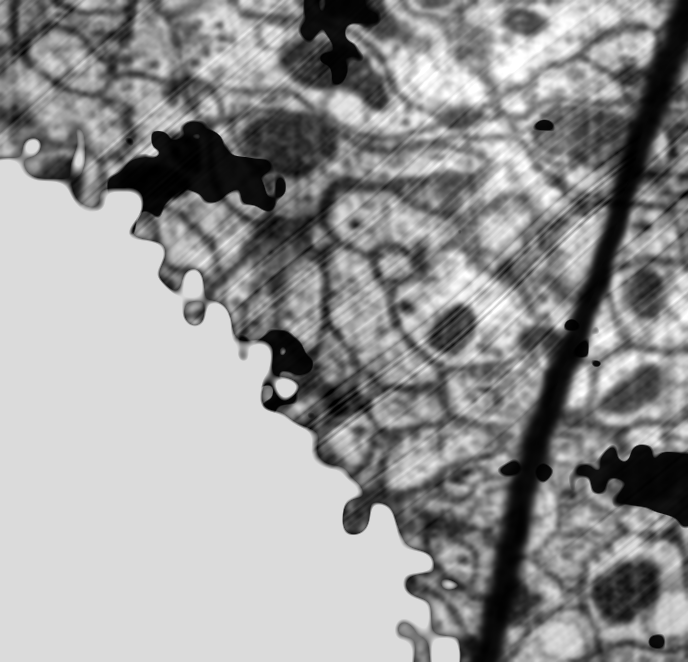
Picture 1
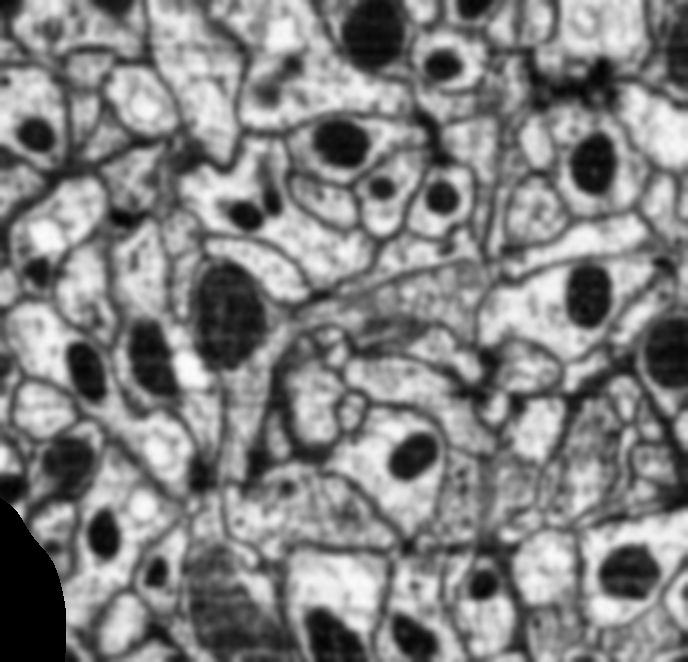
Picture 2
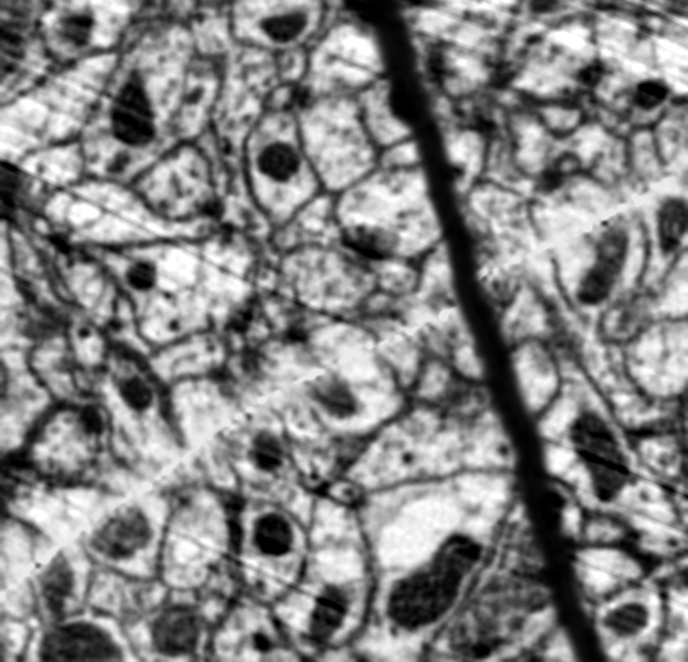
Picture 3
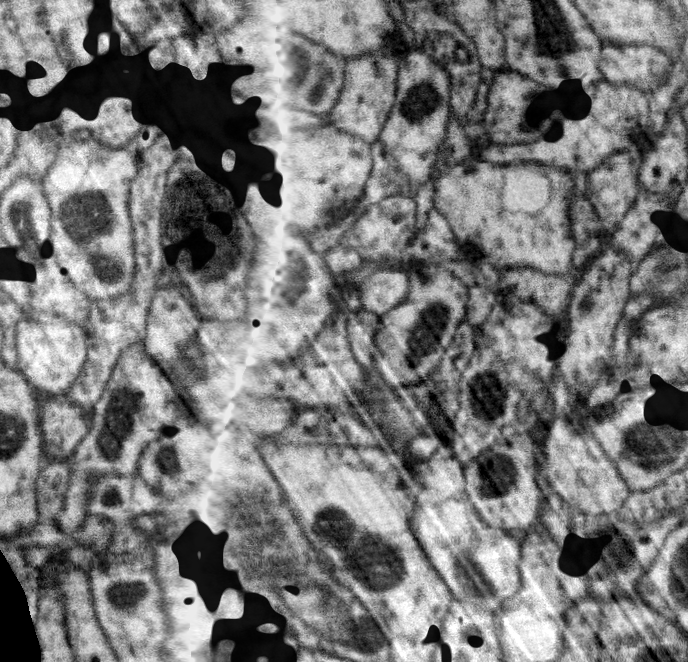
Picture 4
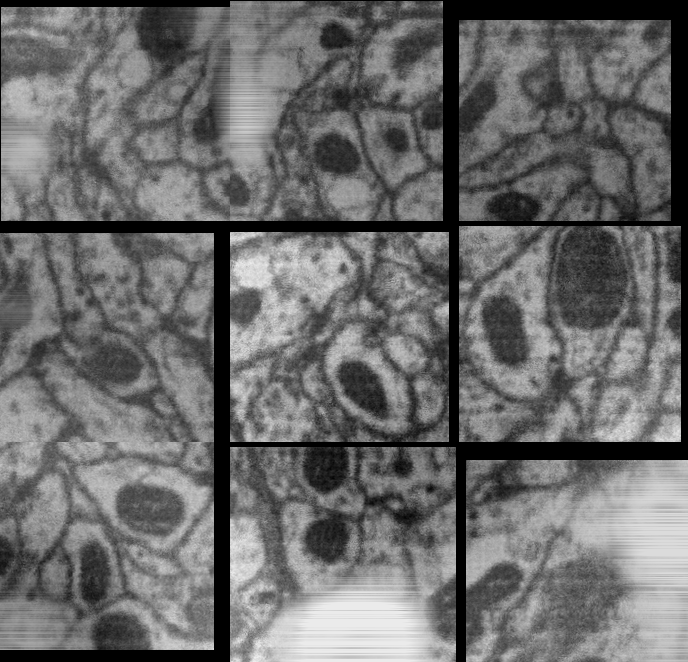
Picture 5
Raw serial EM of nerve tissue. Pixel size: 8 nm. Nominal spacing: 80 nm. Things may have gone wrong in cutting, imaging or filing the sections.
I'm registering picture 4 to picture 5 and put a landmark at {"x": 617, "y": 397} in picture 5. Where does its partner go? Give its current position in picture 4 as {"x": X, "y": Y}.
{"x": 189, "y": 345}

